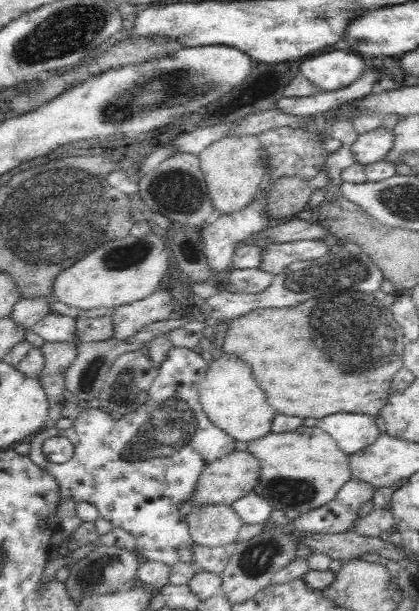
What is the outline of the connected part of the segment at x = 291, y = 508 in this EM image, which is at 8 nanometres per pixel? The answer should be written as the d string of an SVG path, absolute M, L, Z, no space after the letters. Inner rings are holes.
M302 424L291 432L270 431L264 437L249 442L246 451L260 460L260 473L252 492L266 499L272 509L281 509L288 518L326 505L350 480L347 454L340 450L332 436L318 426Z

